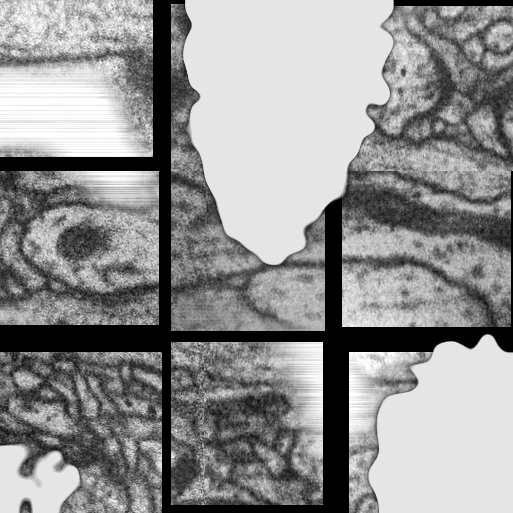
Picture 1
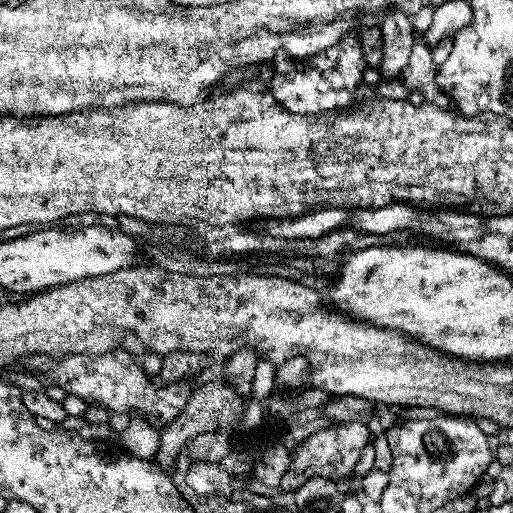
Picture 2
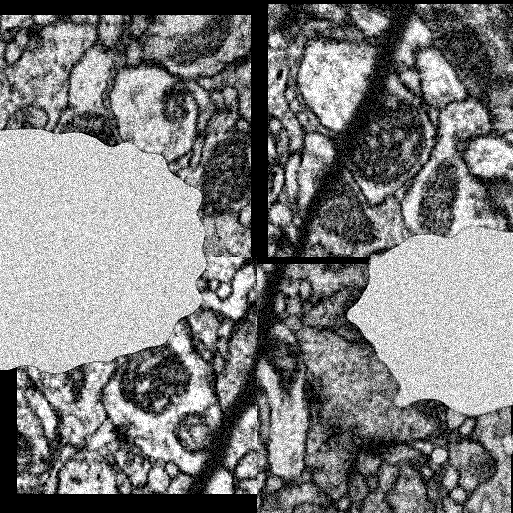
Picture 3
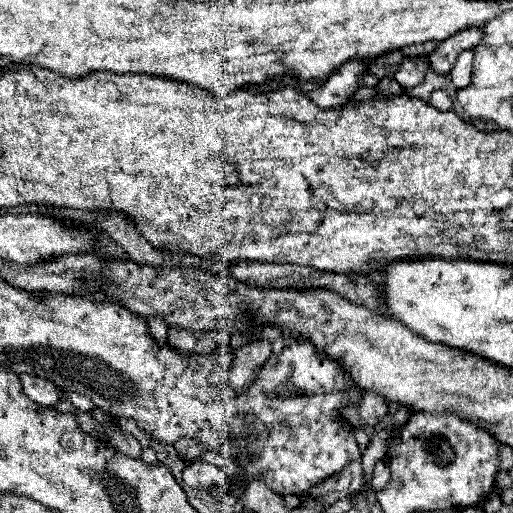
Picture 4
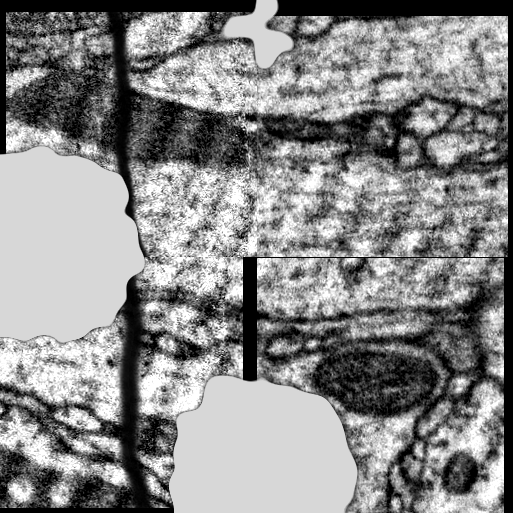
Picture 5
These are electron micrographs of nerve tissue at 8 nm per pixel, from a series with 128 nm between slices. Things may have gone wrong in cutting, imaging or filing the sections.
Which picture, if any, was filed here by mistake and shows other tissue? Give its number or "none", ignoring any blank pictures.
3

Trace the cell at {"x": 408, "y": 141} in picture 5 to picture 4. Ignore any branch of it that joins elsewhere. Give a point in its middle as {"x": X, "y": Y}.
{"x": 412, "y": 72}

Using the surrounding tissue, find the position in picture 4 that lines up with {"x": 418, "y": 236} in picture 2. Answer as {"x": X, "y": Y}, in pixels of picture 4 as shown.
{"x": 430, "y": 248}

